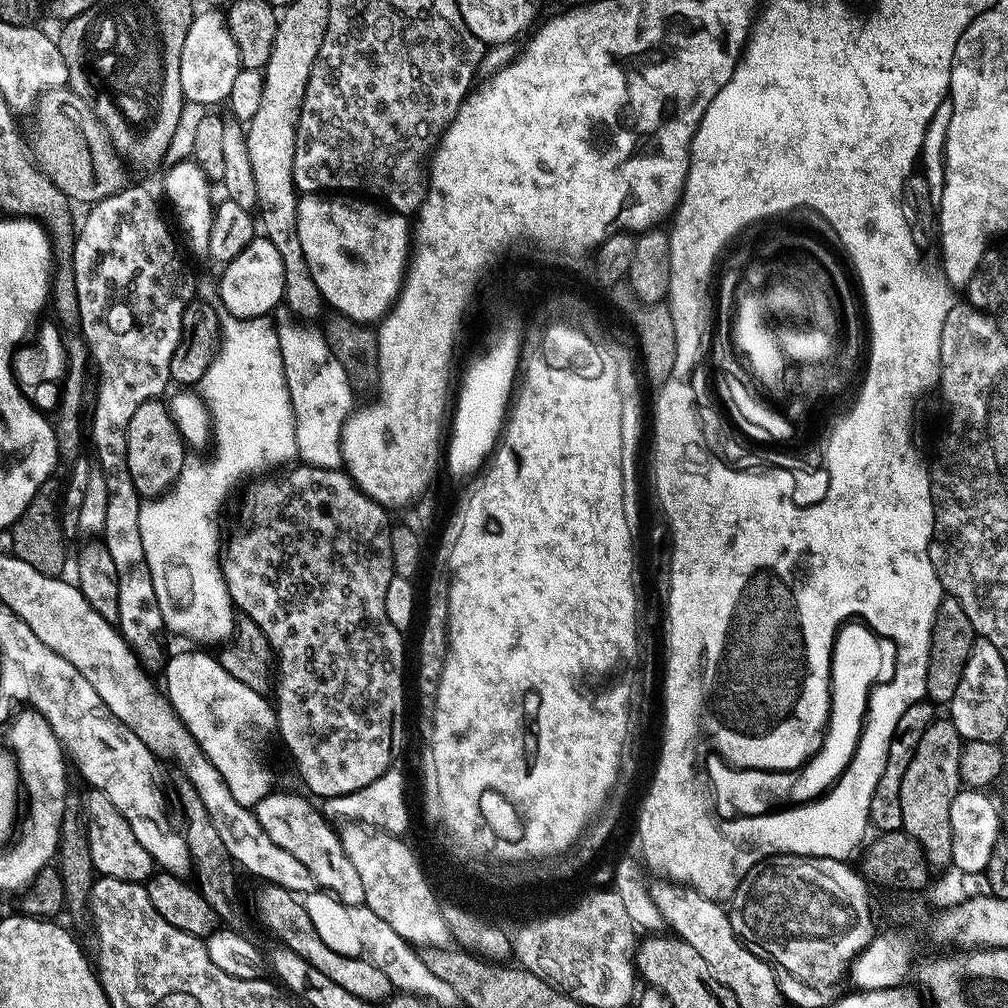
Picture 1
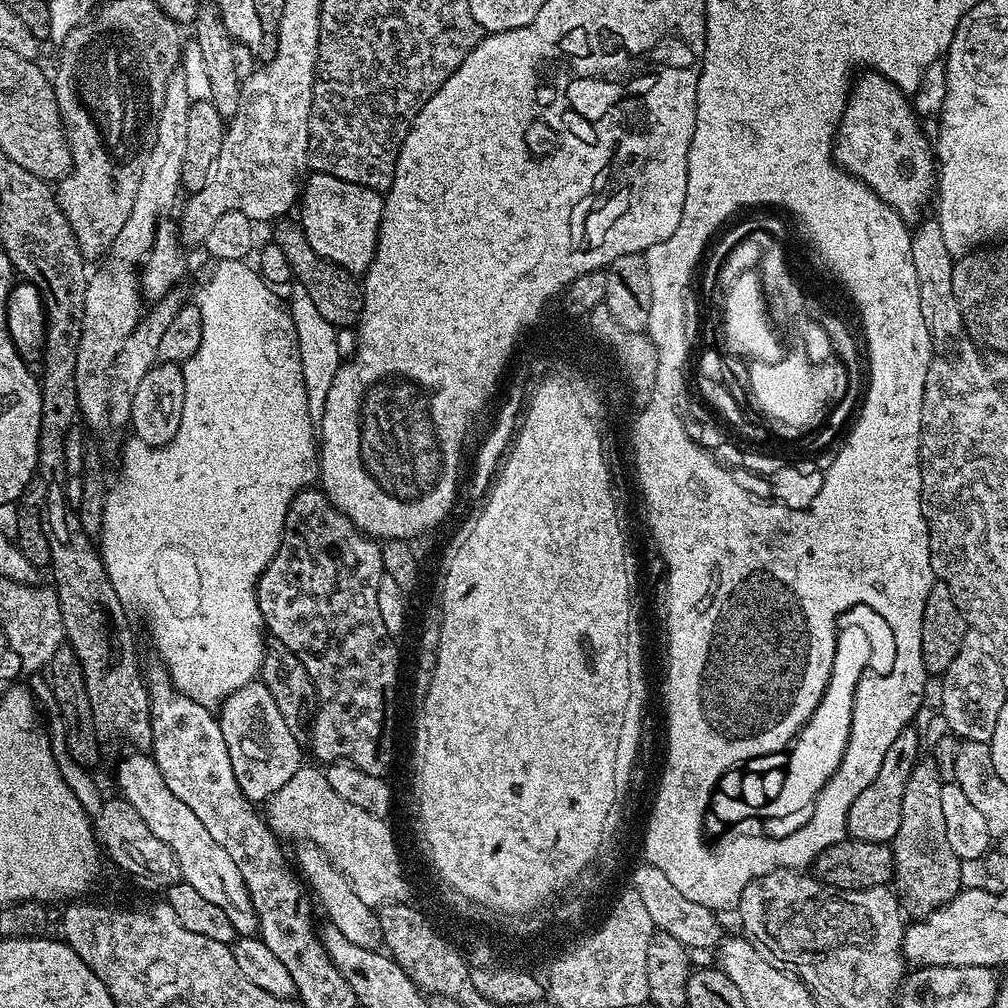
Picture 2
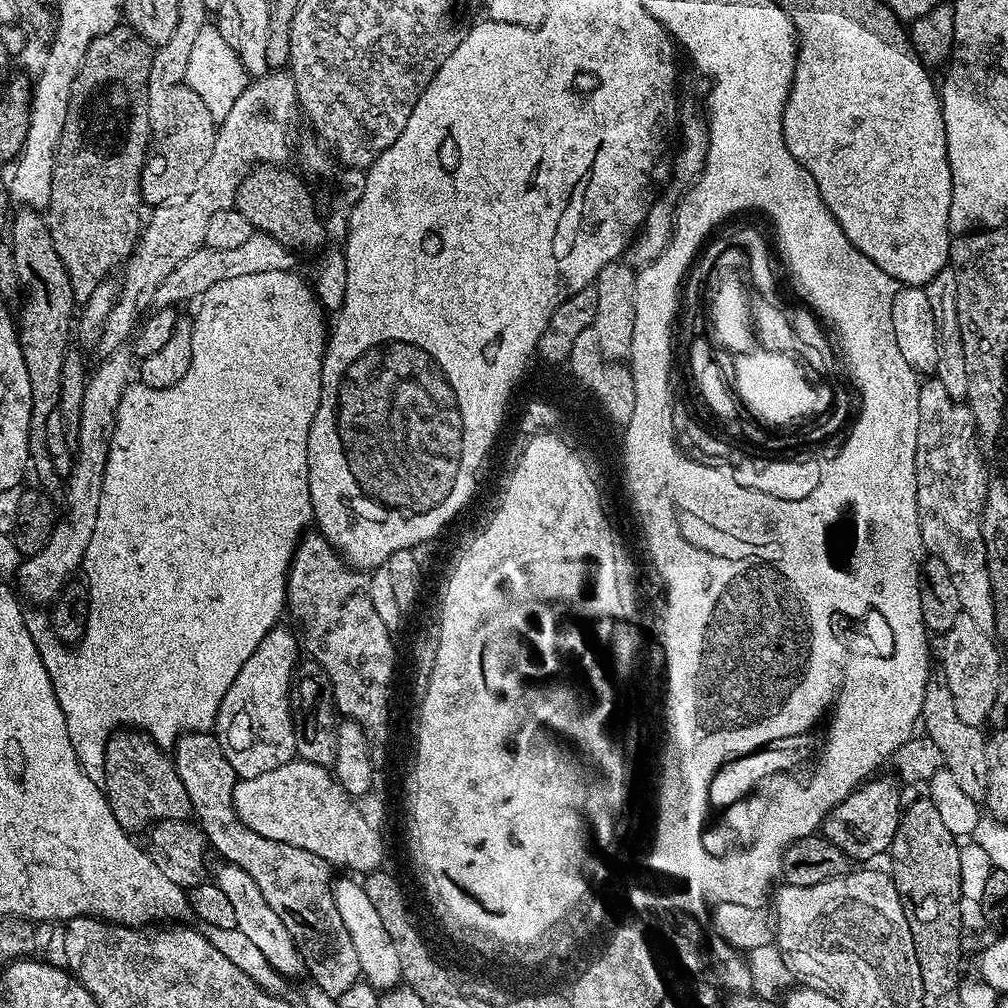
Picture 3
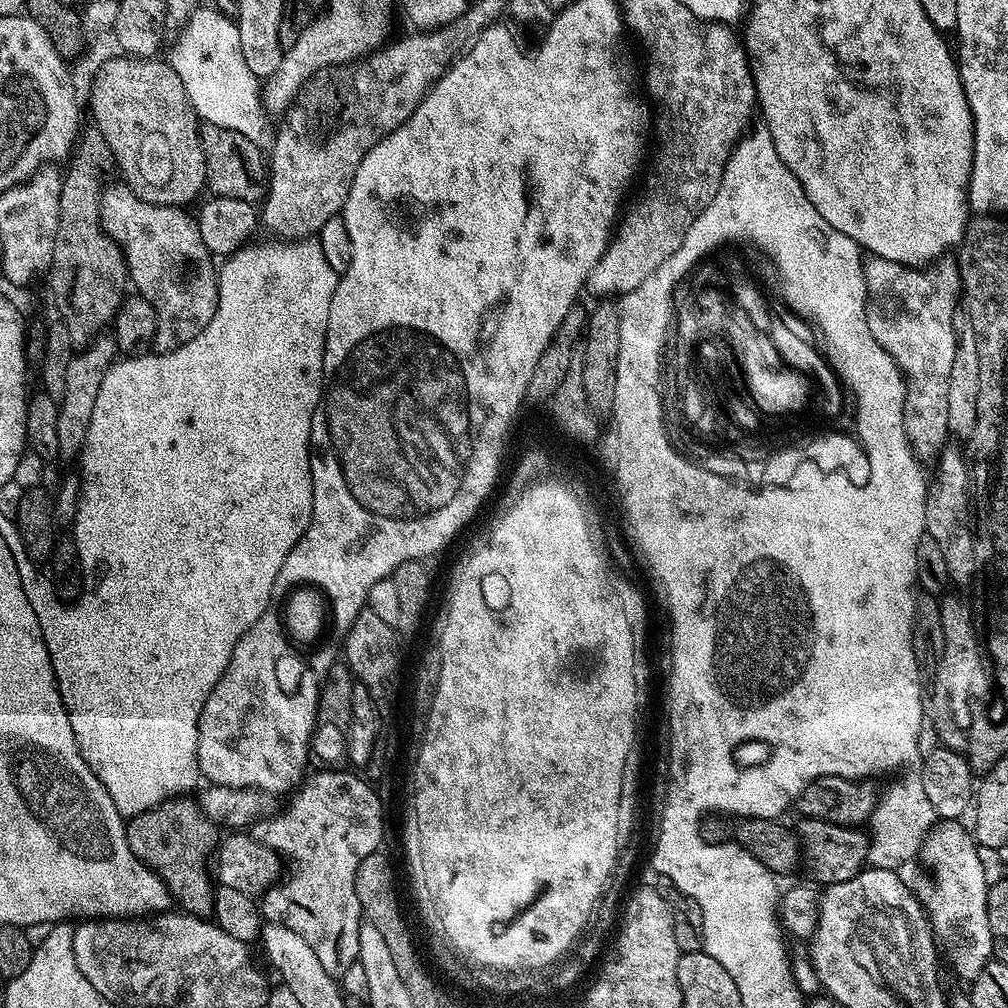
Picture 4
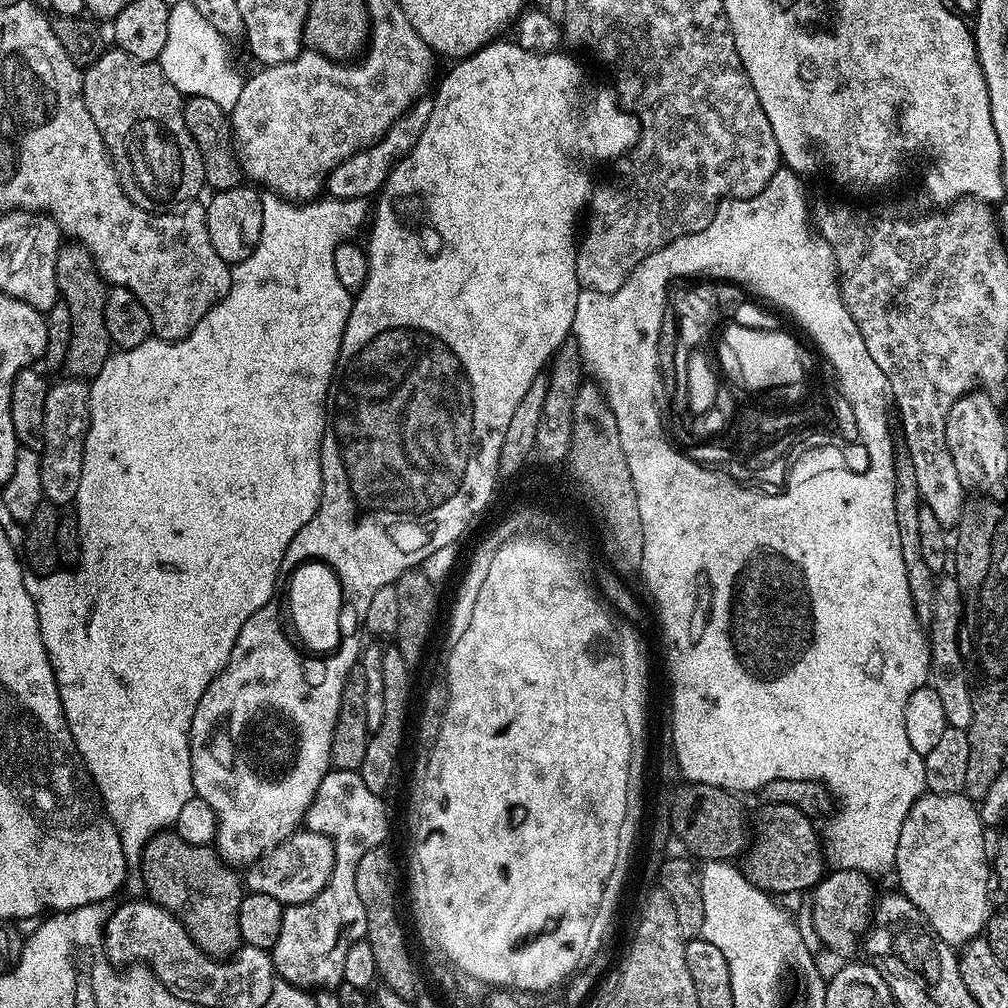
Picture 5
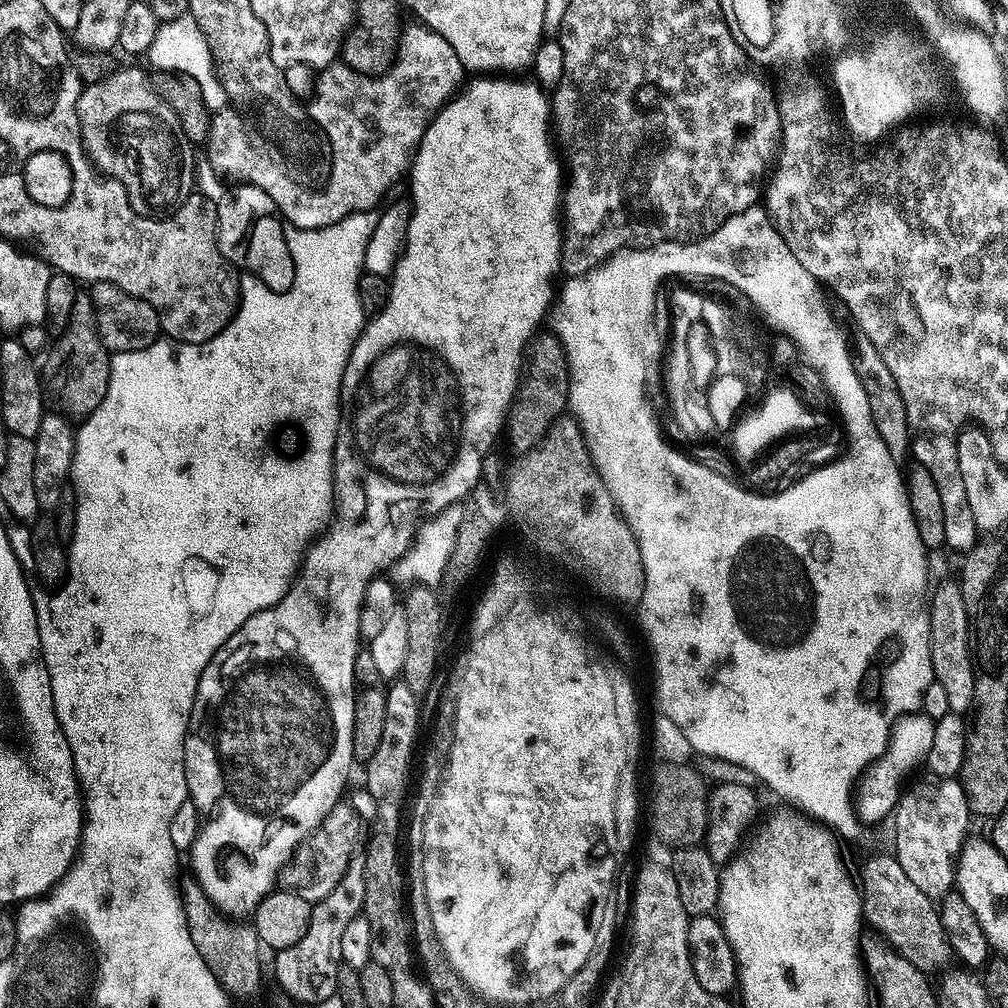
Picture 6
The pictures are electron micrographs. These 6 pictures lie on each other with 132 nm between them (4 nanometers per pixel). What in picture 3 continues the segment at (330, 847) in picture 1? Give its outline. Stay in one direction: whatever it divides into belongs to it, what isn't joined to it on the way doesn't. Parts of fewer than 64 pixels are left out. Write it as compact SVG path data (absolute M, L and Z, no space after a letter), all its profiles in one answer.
M337 879L332 886L332 897L338 906L338 914L350 933L350 942L354 942L354 950L358 954L358 966L361 977L371 988L387 990L401 983L402 962L398 962L398 953L390 934L386 934L386 926L382 926L382 918L378 910L374 910L370 898L366 895L363 883L352 880Z

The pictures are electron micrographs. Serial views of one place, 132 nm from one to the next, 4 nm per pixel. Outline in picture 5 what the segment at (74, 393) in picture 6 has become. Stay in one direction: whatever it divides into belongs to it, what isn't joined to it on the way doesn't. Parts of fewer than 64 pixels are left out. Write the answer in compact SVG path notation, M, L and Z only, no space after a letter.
M68 242L61 247L56 259L56 290L62 294L62 301L69 307L70 322L73 323L73 333L70 334L70 346L66 353L64 368L69 377L85 382L91 381L108 361L114 345L108 337L104 321L109 285L96 269L94 258L82 245Z

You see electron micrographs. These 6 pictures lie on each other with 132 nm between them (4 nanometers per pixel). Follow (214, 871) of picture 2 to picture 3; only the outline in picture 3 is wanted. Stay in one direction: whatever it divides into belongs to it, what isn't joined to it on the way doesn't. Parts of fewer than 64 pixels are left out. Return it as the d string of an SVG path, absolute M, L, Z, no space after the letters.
M224 862L221 865L214 876L214 882L222 890L222 894L230 898L230 906L234 906L235 927L257 944L258 950L262 950L262 954L270 958L270 966L274 966L274 970L278 970L283 977L293 978L292 976L300 975L303 977L306 972L304 959L296 949L290 930L286 930L286 922L282 922L282 918L278 918L274 910L270 910L270 902L262 898L258 882L254 882L254 878L250 878L250 874L246 874L246 870L242 870L237 864Z

